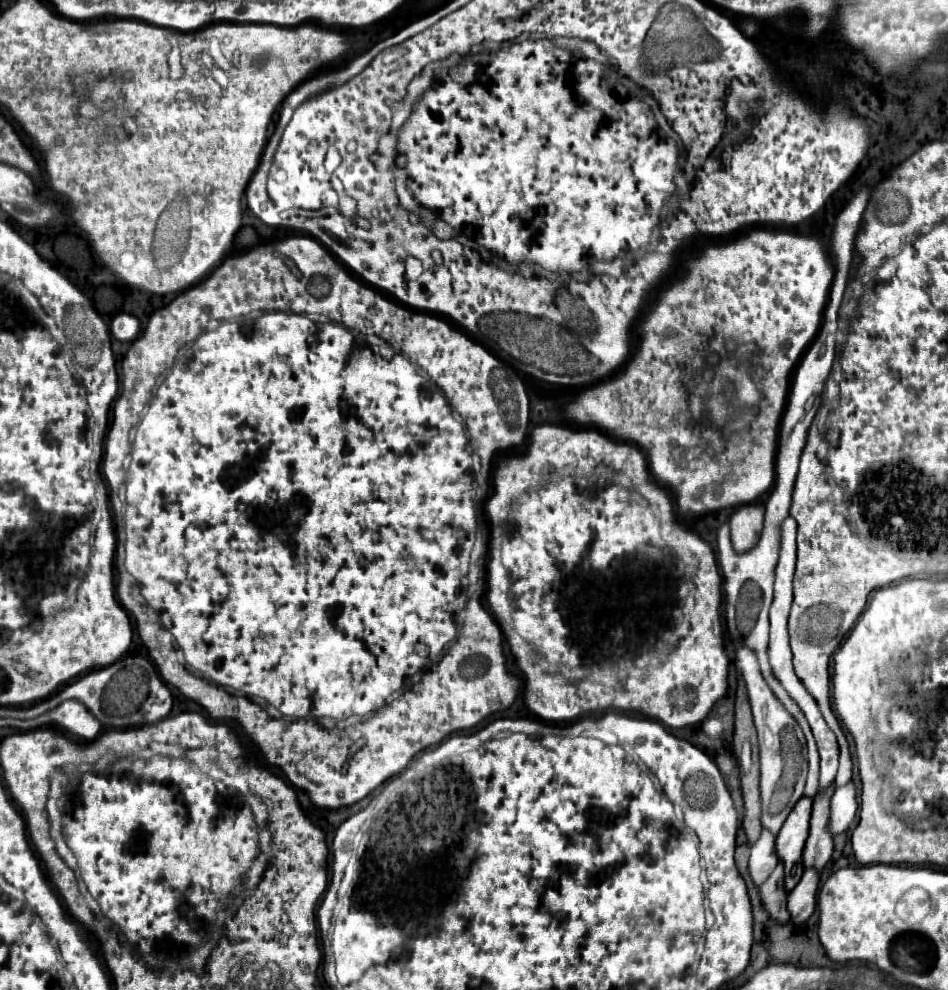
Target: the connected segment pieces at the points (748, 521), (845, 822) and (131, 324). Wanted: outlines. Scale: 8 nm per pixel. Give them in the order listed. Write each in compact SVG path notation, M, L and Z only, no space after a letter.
M747 503L733 511L729 519L729 527L731 527L731 541L735 551L739 553L749 551L757 543L763 529L763 515L765 515L765 507L761 503Z
M849 781L847 785L839 787L831 799L831 821L829 821L831 833L841 833L849 829L849 825L857 815L857 809L859 809L857 789L855 783Z
M119 312L111 318L109 329L112 337L119 341L135 341L141 333L141 323L135 315Z

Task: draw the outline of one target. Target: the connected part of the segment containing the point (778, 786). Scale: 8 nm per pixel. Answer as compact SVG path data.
M747 647L737 651L735 659L737 671L741 671L747 683L747 695L753 709L753 719L759 735L759 751L761 751L761 821L771 833L779 833L787 815L795 807L795 803L803 797L803 785L807 779L807 741L799 723L791 719L791 713L783 709L783 703L771 693L767 681L759 673L759 661L755 661L755 653L749 653Z

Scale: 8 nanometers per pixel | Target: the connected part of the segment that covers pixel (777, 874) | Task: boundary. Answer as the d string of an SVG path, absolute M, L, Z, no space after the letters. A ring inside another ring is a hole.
M777 865L769 879L761 885L761 901L773 919L781 923L791 919L787 913L787 893L783 893L783 865Z

